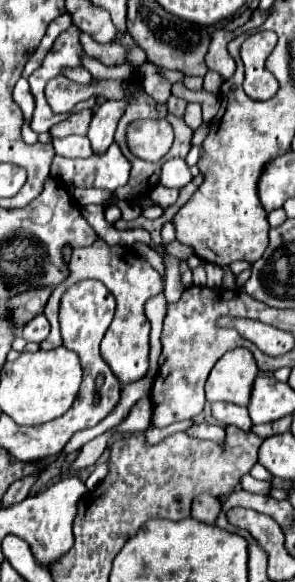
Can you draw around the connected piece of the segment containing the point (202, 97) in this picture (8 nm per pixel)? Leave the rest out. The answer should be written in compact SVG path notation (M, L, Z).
M175 83L173 89L171 89L173 95L189 101L189 103L199 103L203 107L203 119L209 123L215 115L217 115L217 109L219 109L219 97L215 93L209 93L205 89L199 89L199 91L191 91L187 89L183 83Z

